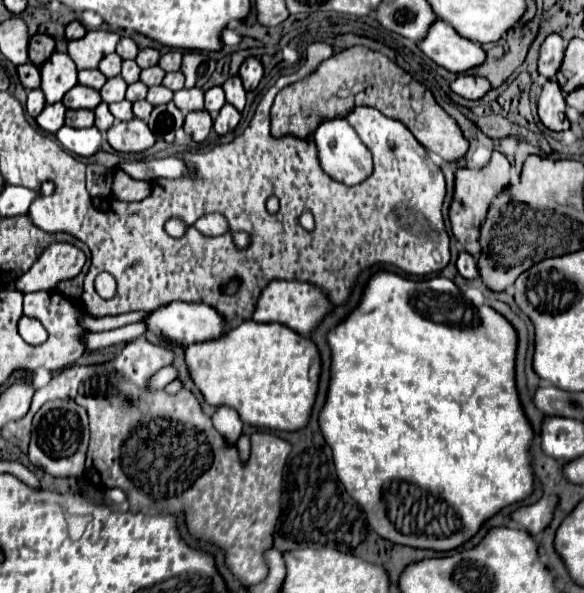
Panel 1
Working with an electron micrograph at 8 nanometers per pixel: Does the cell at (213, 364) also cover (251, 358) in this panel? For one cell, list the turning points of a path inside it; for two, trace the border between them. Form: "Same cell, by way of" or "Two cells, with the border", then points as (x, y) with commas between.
Same cell, by way of (232, 365)

